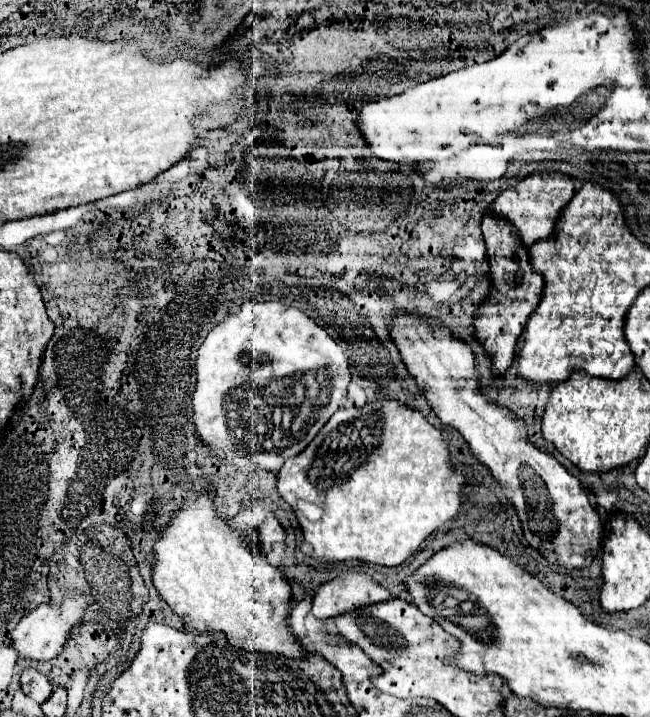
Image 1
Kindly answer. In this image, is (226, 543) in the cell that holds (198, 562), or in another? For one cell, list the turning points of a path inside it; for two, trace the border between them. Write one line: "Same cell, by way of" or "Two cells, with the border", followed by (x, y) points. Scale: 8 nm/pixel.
Same cell, by way of (216, 561)

